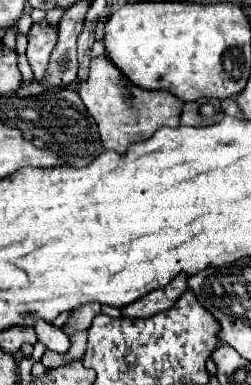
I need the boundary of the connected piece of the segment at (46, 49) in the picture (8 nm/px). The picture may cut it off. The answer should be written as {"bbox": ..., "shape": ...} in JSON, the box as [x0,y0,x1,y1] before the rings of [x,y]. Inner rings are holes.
{"bbox":[27,21,57,81],"shape":[[[41,21],[31,27],[27,39],[29,39],[29,47],[27,47],[29,65],[35,73],[35,79],[43,81],[45,71],[47,71],[47,63],[49,63],[49,55],[57,43],[57,31],[53,31],[47,25],[47,21]]]}

